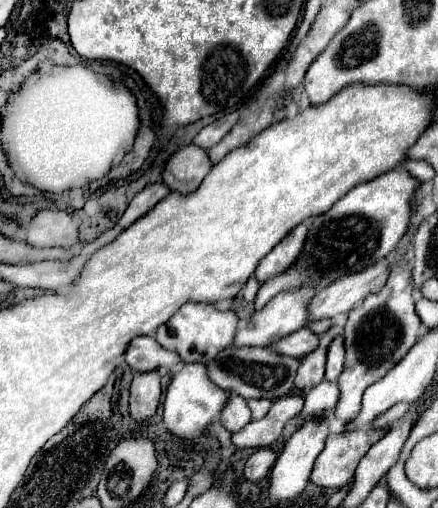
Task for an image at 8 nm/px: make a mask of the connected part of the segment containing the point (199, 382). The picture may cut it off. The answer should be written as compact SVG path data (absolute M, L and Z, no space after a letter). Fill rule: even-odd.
M185 364L179 372L171 376L171 382L167 386L167 394L163 402L163 424L169 432L177 434L179 438L197 438L203 432L203 428L219 416L229 394L231 392L217 388L207 378L203 364ZM203 386L209 386L209 388L203 388Z

